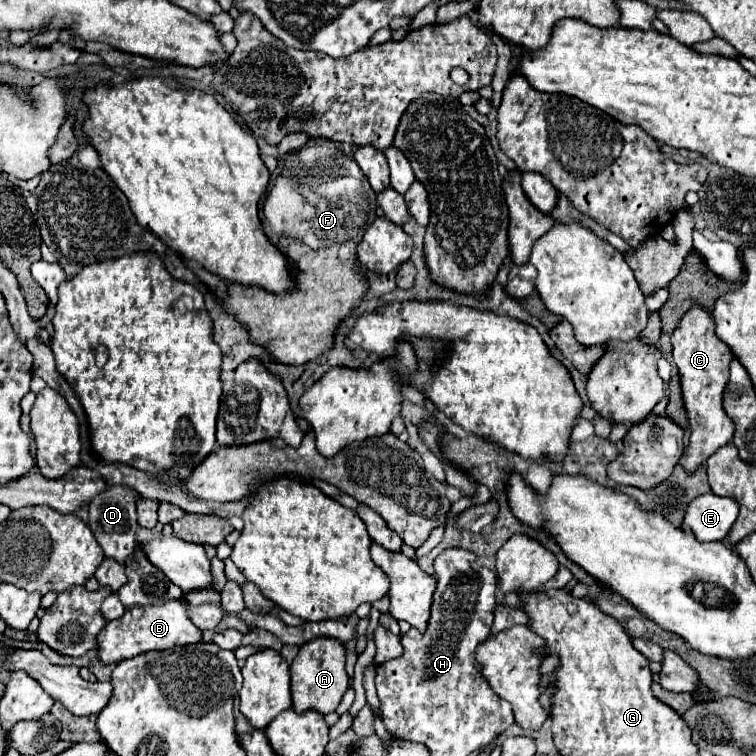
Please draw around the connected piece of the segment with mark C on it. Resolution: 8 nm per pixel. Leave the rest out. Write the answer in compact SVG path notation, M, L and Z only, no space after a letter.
M693 307L685 313L679 327L671 335L671 343L673 343L673 361L679 369L679 379L683 389L683 405L691 427L689 447L685 449L679 465L685 471L695 473L695 469L705 465L705 461L719 447L731 443L733 437L733 425L729 417L723 413L723 401L721 401L727 383L727 369L729 363L733 361L733 355L731 349L727 349L725 343L715 335L715 323L711 313L699 307Z

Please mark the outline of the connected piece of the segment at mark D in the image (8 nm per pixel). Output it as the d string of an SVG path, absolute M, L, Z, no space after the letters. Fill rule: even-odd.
M111 487L107 493L101 493L89 505L89 527L101 545L105 557L115 559L117 563L125 563L127 557L135 549L135 529L137 529L137 513L135 513L137 493L129 487Z

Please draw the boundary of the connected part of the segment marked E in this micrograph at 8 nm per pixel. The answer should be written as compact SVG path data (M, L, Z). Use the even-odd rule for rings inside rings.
M705 493L687 505L683 525L687 525L699 541L723 541L737 515L739 505L735 505L735 501Z

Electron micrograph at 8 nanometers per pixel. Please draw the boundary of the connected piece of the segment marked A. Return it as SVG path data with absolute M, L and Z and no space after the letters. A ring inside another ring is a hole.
M313 639L305 643L297 657L291 663L291 695L293 695L293 709L297 713L305 713L309 709L327 715L333 713L343 693L349 687L349 675L345 671L345 647L337 639Z

